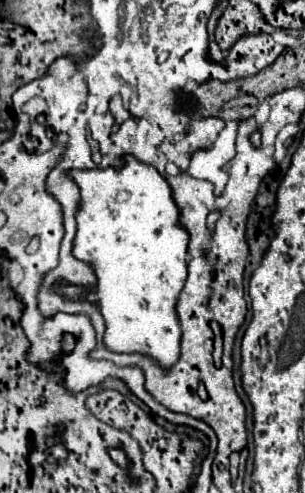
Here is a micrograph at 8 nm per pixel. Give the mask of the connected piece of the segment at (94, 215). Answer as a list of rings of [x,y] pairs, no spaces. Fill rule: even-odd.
[[[124,156],[120,168],[92,168],[92,170],[68,170],[68,176],[78,184],[80,206],[76,210],[76,238],[72,256],[92,266],[96,274],[96,286],[86,288],[78,284],[60,282],[54,284],[54,292],[64,300],[90,300],[100,308],[104,316],[104,346],[118,354],[144,354],[156,360],[164,370],[172,368],[180,358],[180,322],[176,312],[178,296],[188,276],[188,230],[180,224],[180,210],[172,198],[172,188],[164,176],[150,164]]]

